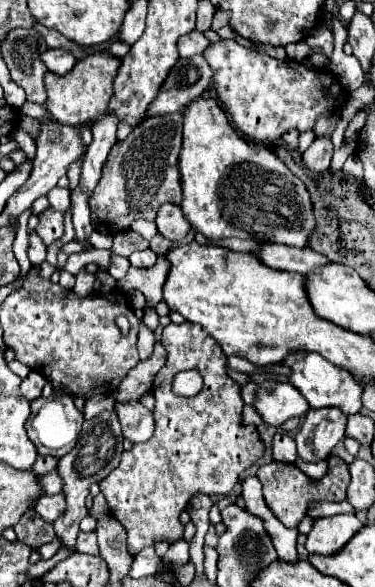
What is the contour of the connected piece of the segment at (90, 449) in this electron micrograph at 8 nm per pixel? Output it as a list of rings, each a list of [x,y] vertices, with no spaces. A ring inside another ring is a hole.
[[[101,412],[99,416],[85,420],[79,440],[75,444],[75,448],[65,454],[59,460],[59,476],[63,480],[63,494],[67,498],[67,510],[61,518],[57,518],[53,522],[57,536],[61,538],[63,546],[67,548],[75,548],[75,538],[79,532],[79,522],[89,514],[85,508],[85,498],[89,496],[89,486],[101,482],[105,476],[109,476],[111,470],[115,470],[121,462],[121,454],[123,454],[123,432],[121,432],[121,424],[115,412]]]

